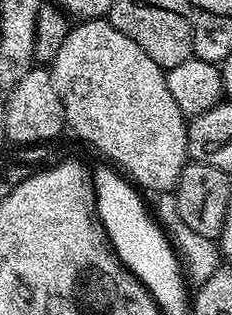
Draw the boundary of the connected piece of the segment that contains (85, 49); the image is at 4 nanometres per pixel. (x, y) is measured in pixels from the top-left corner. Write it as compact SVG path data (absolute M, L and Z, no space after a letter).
M107 18L76 23L65 42L61 42L61 50L57 50L52 58L49 71L63 103L63 118L70 131L72 128L85 143L104 152L112 160L108 161L122 169L140 189L152 188L155 194L174 189L183 168L189 163L189 120L181 106L177 106L173 94L169 94L164 68L157 66L157 62L153 62L153 58L149 58L149 54L145 54L145 50L141 50L133 38L125 38L125 34L114 28Z

